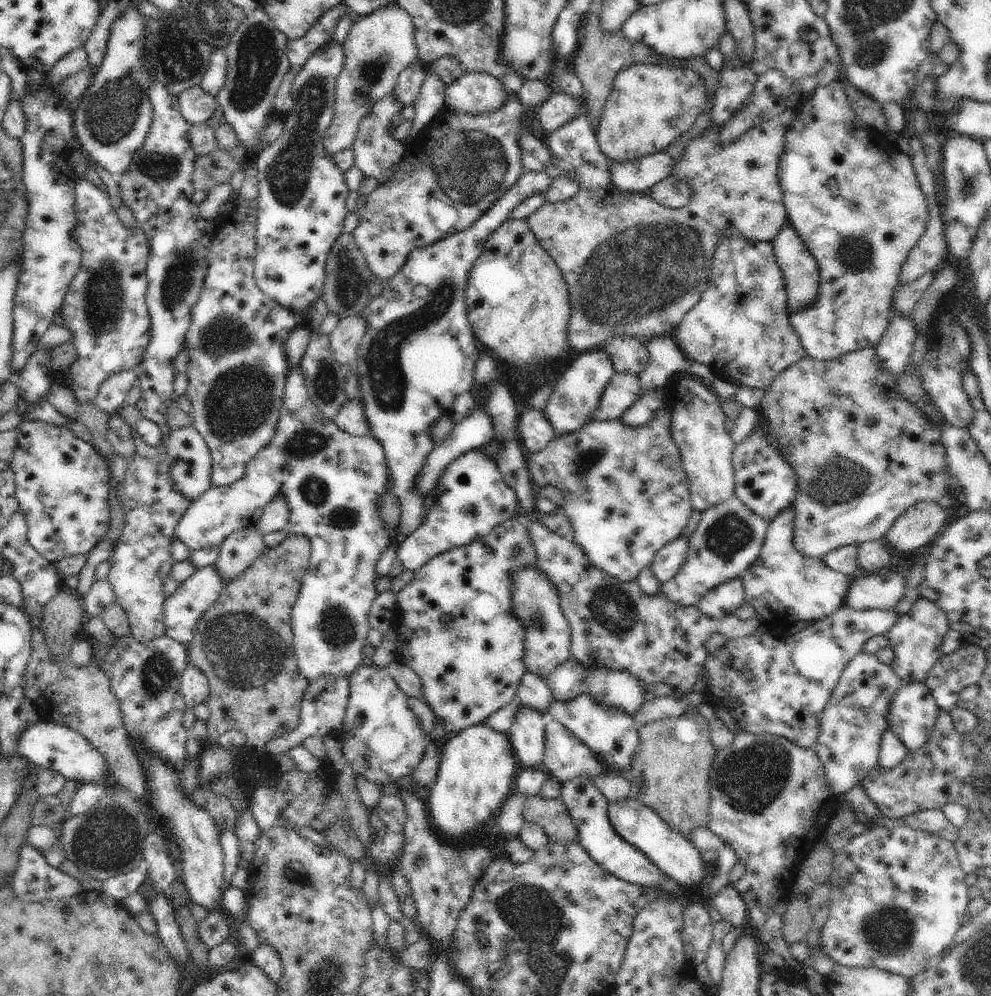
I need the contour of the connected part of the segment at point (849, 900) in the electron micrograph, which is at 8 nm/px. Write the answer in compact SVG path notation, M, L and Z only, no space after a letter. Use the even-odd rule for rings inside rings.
M906 824L892 829L879 826L866 829L833 857L833 871L827 880L831 886L831 905L817 947L845 967L874 967L907 979L920 975L934 958L947 952L963 925L962 916L970 900L966 875L955 844L941 836Z

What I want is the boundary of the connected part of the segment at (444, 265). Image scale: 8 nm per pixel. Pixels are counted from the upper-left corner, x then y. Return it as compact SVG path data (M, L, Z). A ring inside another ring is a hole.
M552 171L522 175L470 228L445 236L427 247L416 247L409 254L406 264L384 284L382 294L372 298L360 314L367 320L368 328L358 349L356 374L361 388L360 399L371 426L369 432L381 442L389 466L390 489L401 504L399 525L392 533L394 543L402 543L416 532L425 517L424 497L417 491L414 481L428 454L437 446L431 439L431 427L440 416L450 414L454 401L475 384L476 358L481 357L481 352L478 351L479 344L472 332L465 303L465 288L472 265L489 236L509 218L514 207L533 194L545 194L550 188L552 176Z

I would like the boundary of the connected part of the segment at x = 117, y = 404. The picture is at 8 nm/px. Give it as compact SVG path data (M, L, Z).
M136 370L114 373L102 382L93 401L99 409L105 410L110 415L116 414L125 405L126 395L136 384L138 384Z

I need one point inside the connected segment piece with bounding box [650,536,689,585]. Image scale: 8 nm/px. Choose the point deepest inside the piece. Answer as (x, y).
(667, 563)

